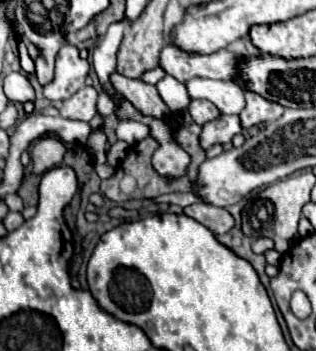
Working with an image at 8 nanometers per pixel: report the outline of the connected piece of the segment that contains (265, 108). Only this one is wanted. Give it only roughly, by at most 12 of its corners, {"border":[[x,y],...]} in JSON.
{"border":[[245,91],[239,115],[245,129],[275,121],[285,111],[257,93]]}

